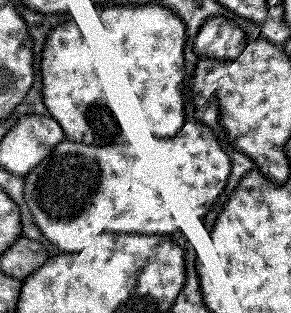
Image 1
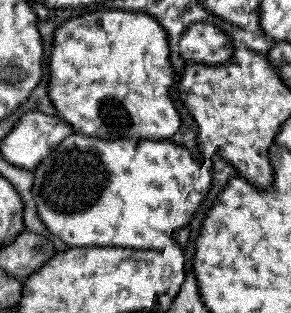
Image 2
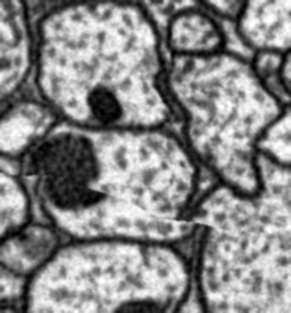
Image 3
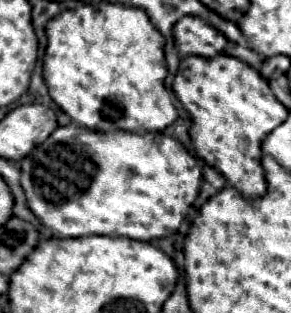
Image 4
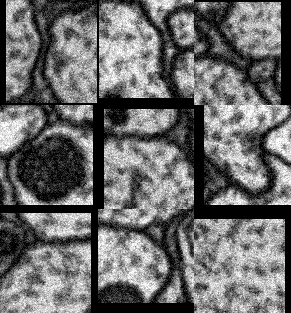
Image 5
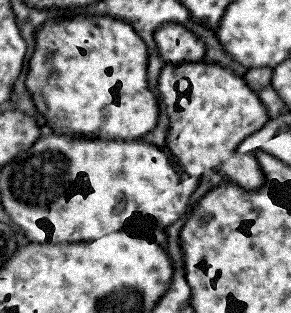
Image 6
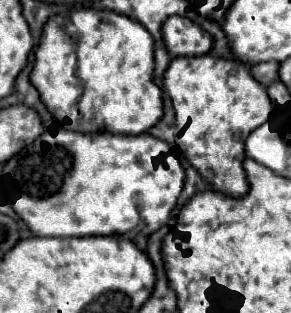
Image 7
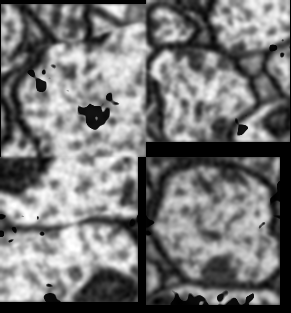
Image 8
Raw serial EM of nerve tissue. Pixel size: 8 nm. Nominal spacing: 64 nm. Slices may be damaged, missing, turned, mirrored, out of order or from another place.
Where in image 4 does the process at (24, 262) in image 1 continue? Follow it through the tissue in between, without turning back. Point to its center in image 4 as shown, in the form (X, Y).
(4, 249)

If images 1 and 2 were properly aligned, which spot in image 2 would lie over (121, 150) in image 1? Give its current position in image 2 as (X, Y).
(134, 144)

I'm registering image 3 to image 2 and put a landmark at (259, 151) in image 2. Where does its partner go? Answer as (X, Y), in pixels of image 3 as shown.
(246, 157)

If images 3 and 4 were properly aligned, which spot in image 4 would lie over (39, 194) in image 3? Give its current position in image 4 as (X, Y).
(29, 191)

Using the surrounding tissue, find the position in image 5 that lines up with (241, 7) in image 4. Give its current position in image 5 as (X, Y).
(231, 8)

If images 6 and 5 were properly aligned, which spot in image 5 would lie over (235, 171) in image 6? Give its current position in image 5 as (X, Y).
(235, 174)

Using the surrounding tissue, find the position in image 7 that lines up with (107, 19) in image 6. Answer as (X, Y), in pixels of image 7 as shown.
(116, 12)

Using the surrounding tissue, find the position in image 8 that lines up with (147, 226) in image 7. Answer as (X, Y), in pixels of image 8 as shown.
(12, 68)

